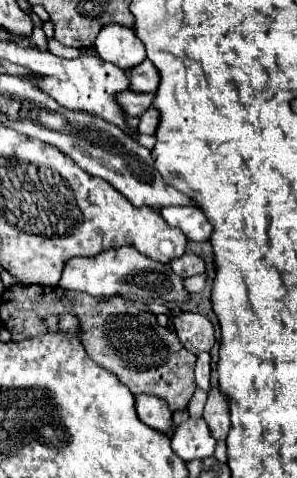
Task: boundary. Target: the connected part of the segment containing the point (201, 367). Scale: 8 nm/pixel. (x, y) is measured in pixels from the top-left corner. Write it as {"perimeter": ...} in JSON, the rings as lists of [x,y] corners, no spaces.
{"perimeter":[[[202,352],[197,355],[196,360],[196,384],[202,390],[210,390],[210,375],[211,375],[211,357],[208,352]]]}

